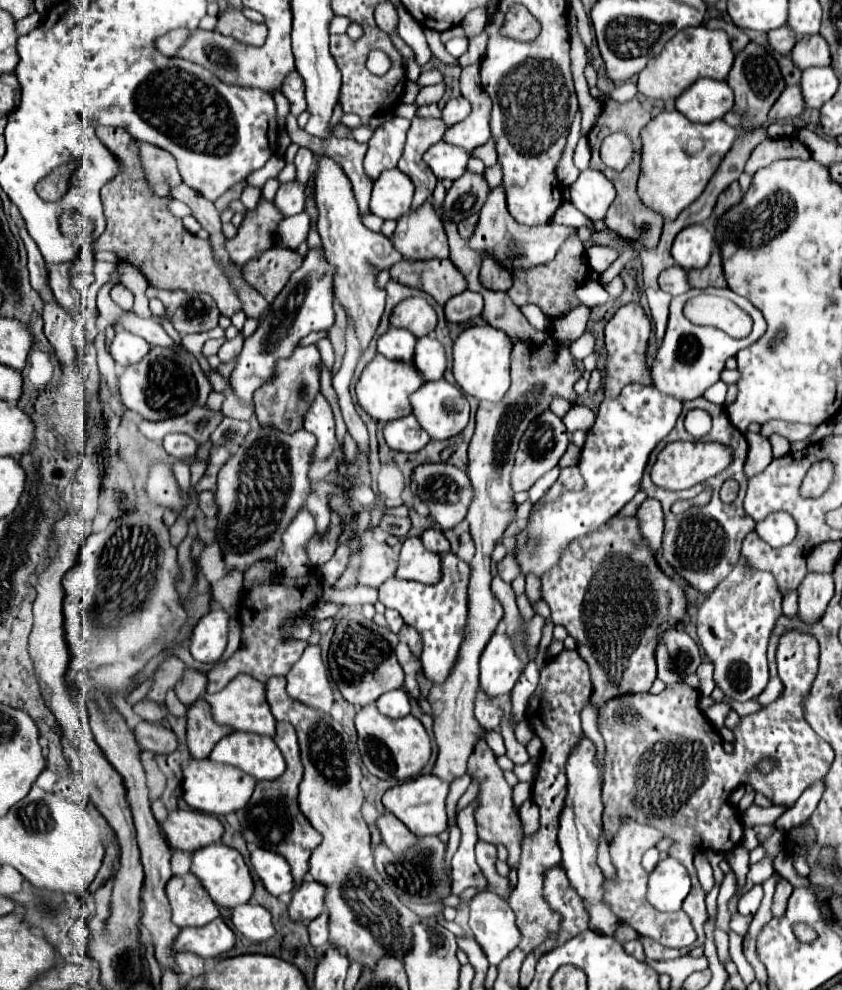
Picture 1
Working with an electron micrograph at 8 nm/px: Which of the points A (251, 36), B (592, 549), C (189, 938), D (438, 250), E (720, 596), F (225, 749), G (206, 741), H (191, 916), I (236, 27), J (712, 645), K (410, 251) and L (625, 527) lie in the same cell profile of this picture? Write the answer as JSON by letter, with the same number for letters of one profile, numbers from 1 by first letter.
{"A":1,"B":2,"C":3,"D":4,"E":5,"F":6,"G":7,"H":8,"I":1,"J":5,"K":4,"L":2}

